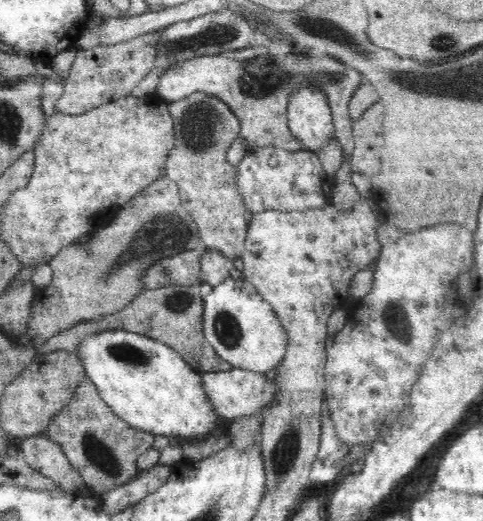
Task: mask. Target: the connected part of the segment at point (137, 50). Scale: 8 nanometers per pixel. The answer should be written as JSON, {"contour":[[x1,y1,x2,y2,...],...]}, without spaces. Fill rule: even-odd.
{"contour":[[157,30,129,42,79,49,70,74,65,79,63,94,55,104,56,112,80,115,101,104,131,96,131,90,158,64,156,50,161,33,162,30]]}

